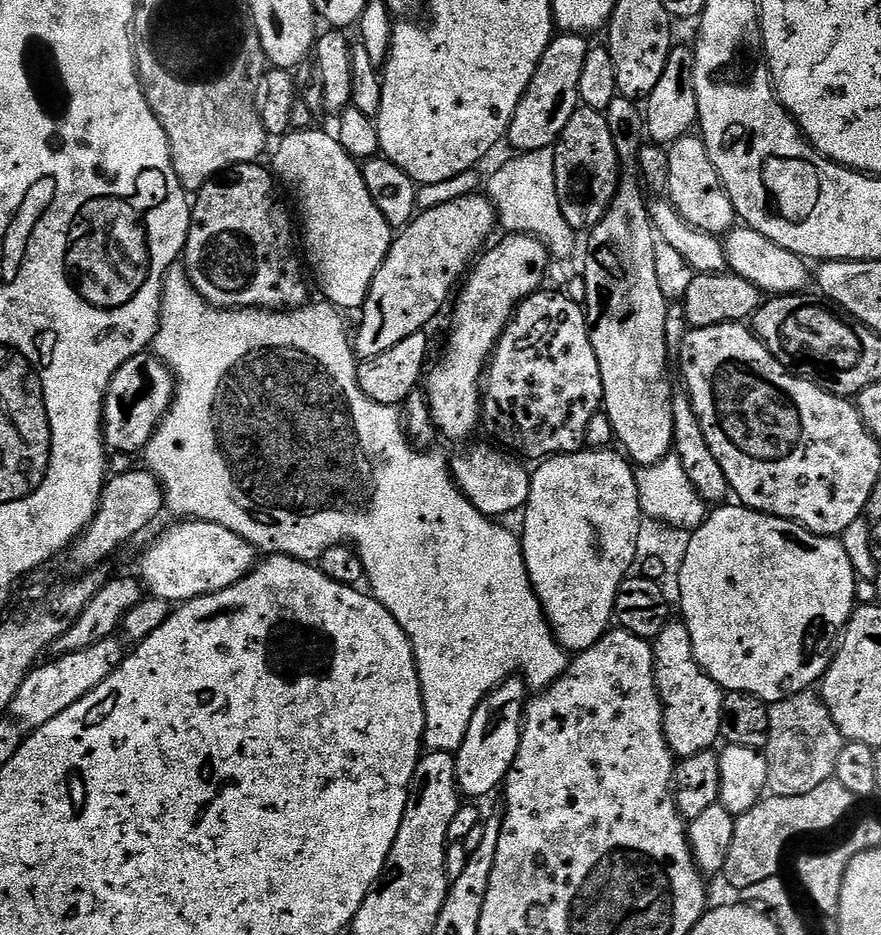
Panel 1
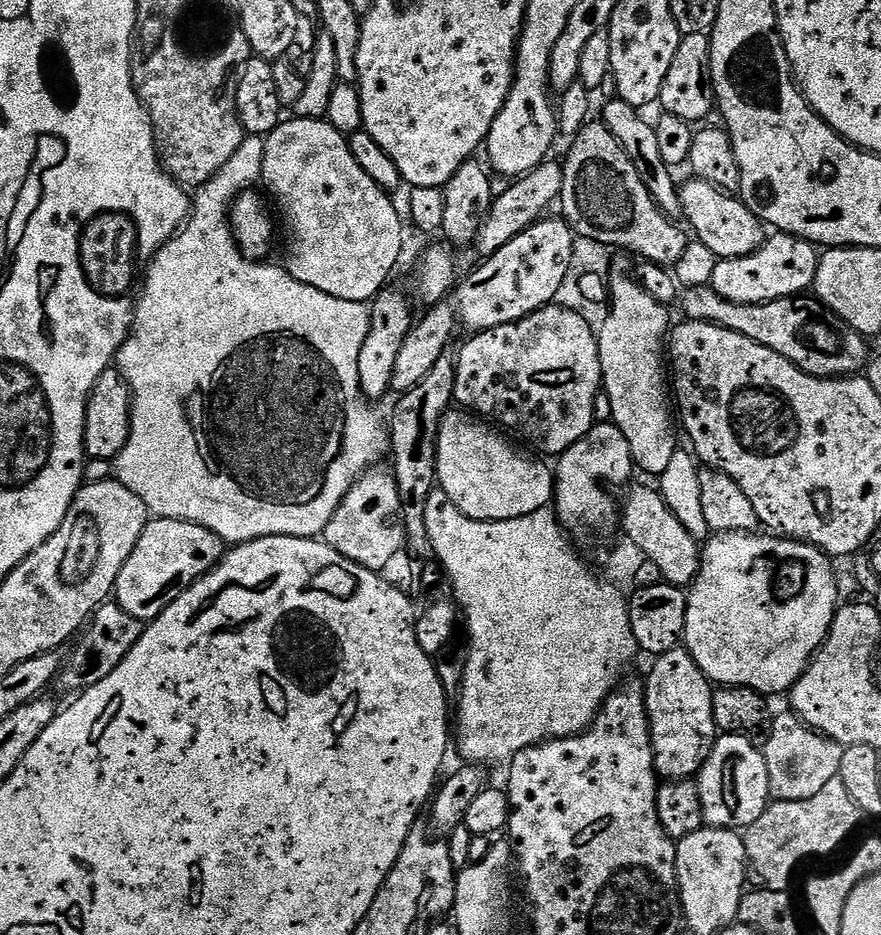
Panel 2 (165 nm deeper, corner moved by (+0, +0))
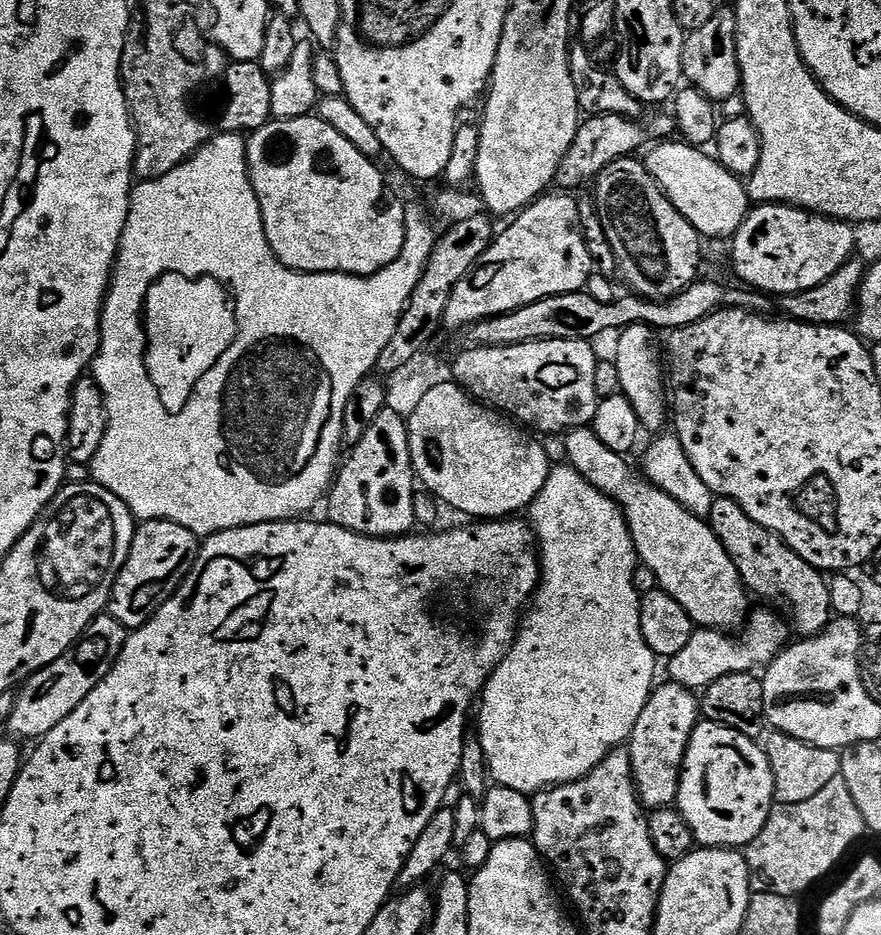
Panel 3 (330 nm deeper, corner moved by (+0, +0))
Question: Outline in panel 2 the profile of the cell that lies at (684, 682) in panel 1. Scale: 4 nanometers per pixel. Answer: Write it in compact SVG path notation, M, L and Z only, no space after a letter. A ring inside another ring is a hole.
M677 646L671 648L669 652L663 652L661 656L655 657L651 661L652 669L648 672L648 684L643 685L644 689L644 705L648 711L648 729L652 735L652 757L654 758L654 766L656 767L657 777L664 780L690 780L693 779L703 768L704 764L710 758L712 753L712 747L716 745L716 738L718 735L718 729L714 722L714 706L712 705L712 694L714 691L713 681L709 680L705 676L703 670L698 666L698 662L694 662L694 658L688 652L688 649L683 646Z

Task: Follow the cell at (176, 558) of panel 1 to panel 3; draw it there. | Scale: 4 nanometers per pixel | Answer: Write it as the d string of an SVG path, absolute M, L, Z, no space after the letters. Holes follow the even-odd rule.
M146 520L137 527L130 554L118 574L118 578L112 587L112 597L108 599L107 615L118 618L129 630L135 630L143 626L148 620L166 606L166 602L182 586L184 579L192 574L192 568L196 565L196 559L200 556L202 547L201 537L195 536L186 526L178 526L178 522L169 520Z

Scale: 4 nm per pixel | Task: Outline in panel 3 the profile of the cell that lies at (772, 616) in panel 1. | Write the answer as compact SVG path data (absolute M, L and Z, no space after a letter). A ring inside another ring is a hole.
M753 611L750 623L746 628L748 636L742 637L741 640L735 640L735 635L725 634L710 628L700 628L693 631L685 649L667 661L668 672L672 675L669 676L671 683L681 684L683 688L703 690L723 676L739 672L755 673L757 670L767 668L777 656L783 653L789 643L788 632L790 633L790 628L785 621L784 624L772 612Z

